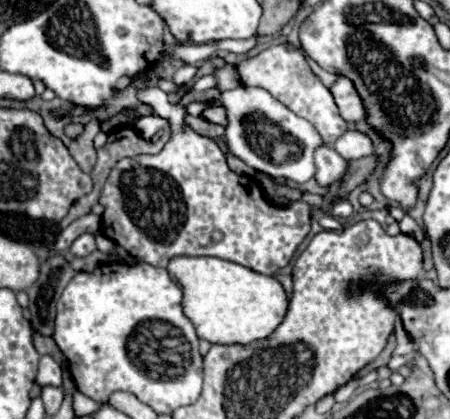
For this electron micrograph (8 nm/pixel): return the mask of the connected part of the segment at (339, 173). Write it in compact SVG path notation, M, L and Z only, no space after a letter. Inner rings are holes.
M320 147L316 151L316 181L320 187L340 185L348 173L348 161L340 157L332 147Z

